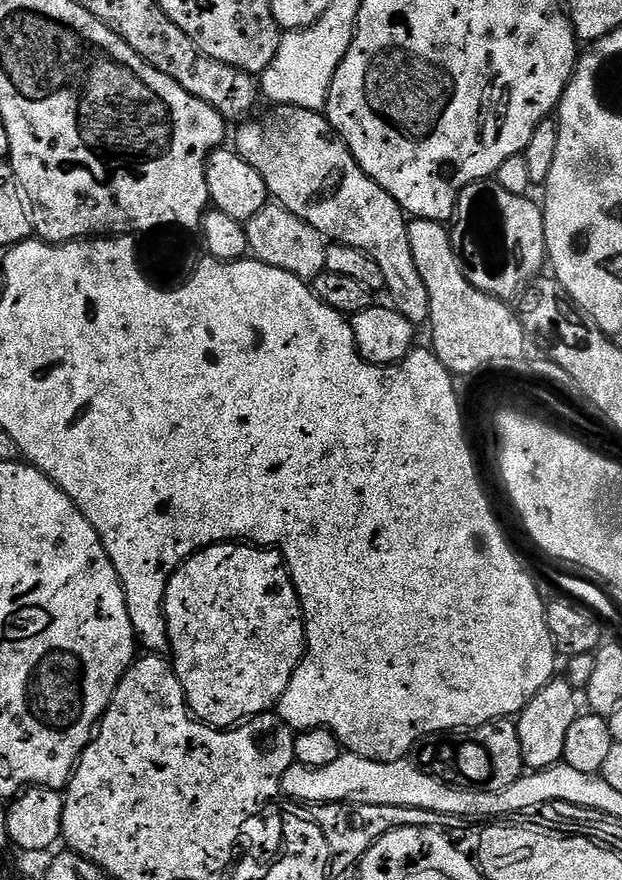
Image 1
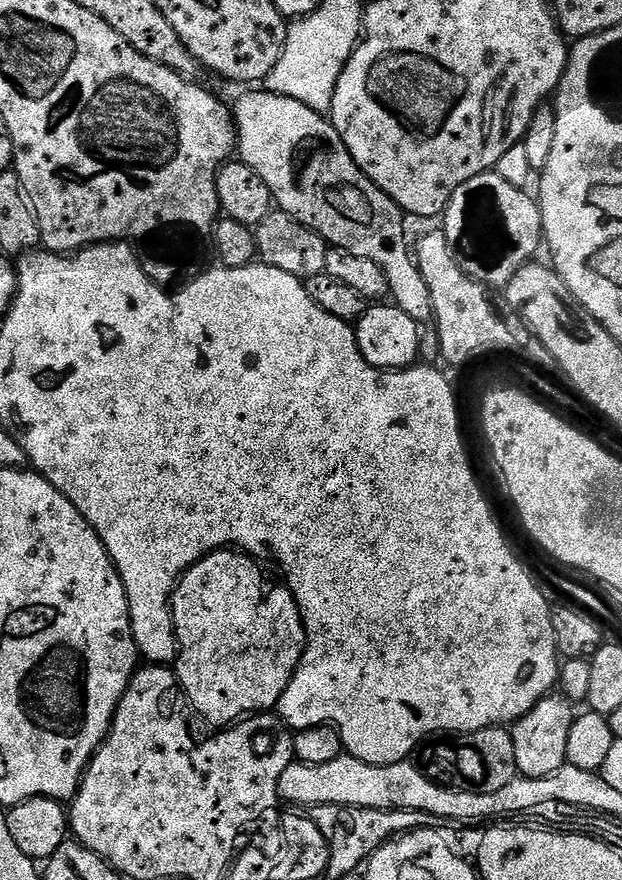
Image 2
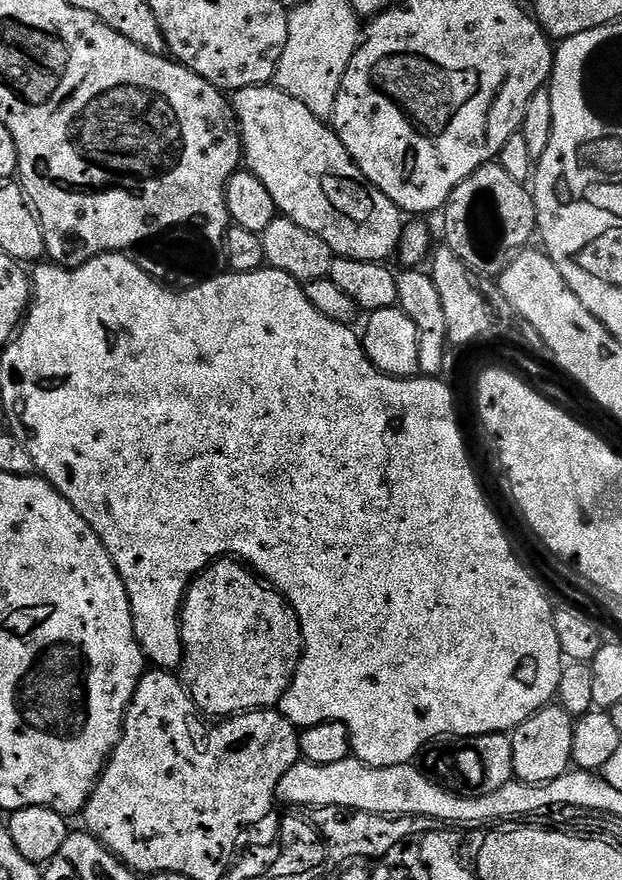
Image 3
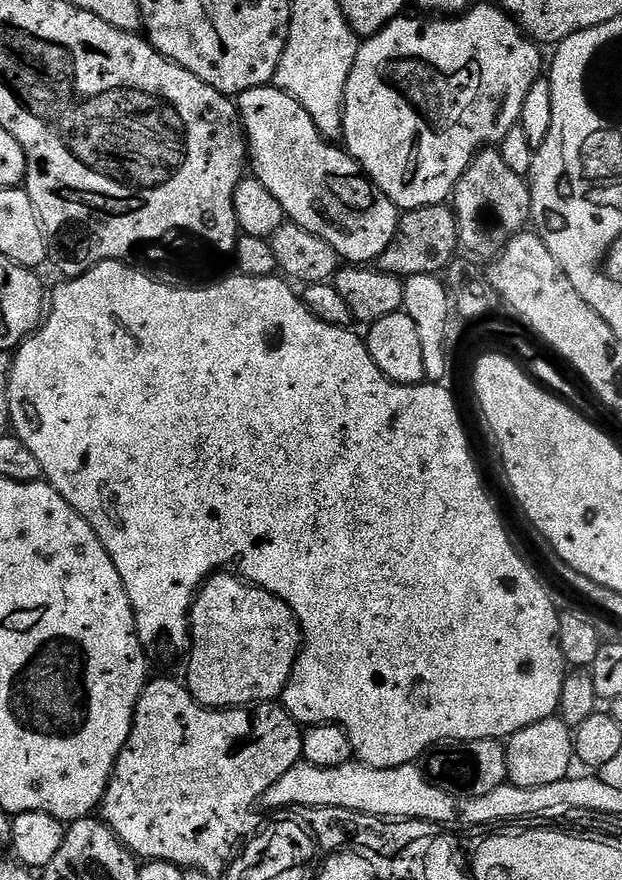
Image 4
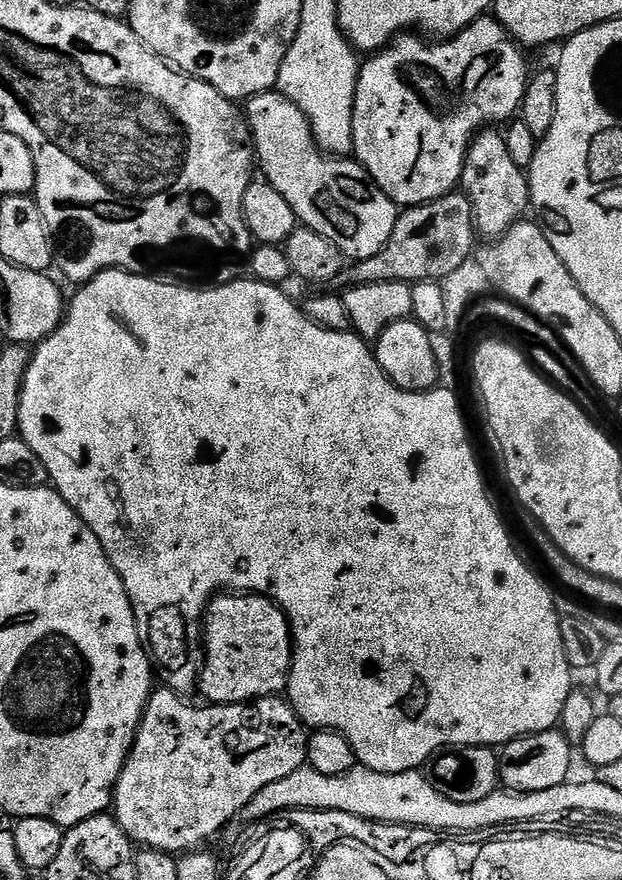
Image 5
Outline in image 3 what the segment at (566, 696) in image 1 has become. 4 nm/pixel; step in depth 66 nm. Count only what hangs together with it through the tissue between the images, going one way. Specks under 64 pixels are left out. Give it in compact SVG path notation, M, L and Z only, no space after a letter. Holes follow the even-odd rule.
M553 702L548 707L538 710L522 726L511 733L512 749L514 750L514 776L522 784L549 784L559 776L565 775L573 767L572 747L574 734L572 726L574 717L567 710Z

